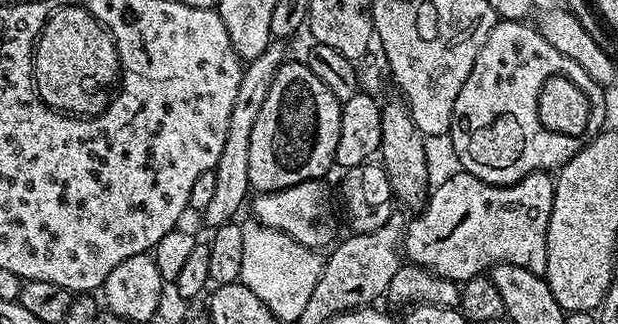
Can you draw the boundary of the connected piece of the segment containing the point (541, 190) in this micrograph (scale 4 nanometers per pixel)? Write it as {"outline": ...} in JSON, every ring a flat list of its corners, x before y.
{"outline":[[461,170,457,176,451,180,444,182,443,185,432,188,430,190,423,206,420,208,418,219,409,219,407,230,404,232,403,238,403,255,408,262,414,263,417,267,426,267,433,275,438,275,444,279,449,279,452,283,458,285,467,282,471,277,488,272,494,263,510,263,511,265,519,265,523,269,527,269,531,273,544,276,547,269,547,225,551,221,551,205,553,204,553,185,555,179,548,171,536,171,527,177,523,177,519,182,512,183,506,187,496,187,494,183,483,181,479,177,475,177,471,173]]}

